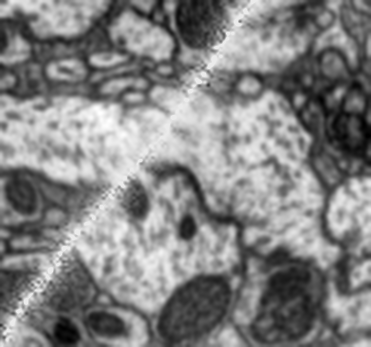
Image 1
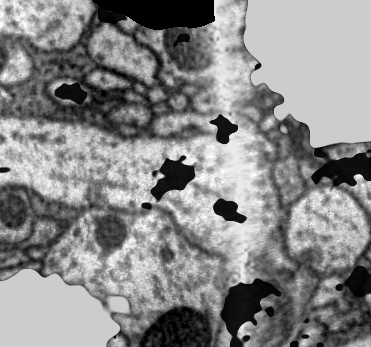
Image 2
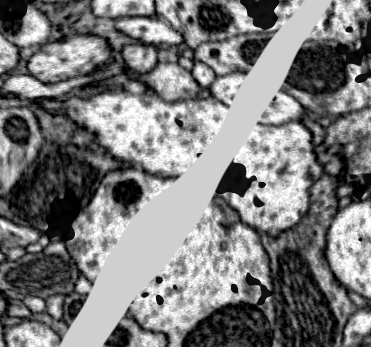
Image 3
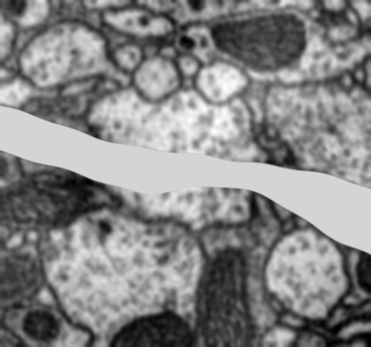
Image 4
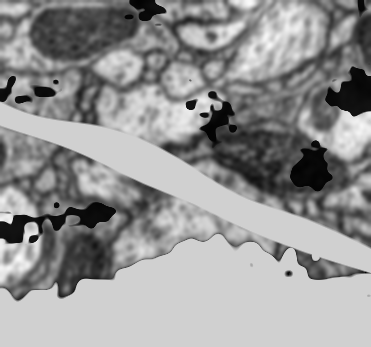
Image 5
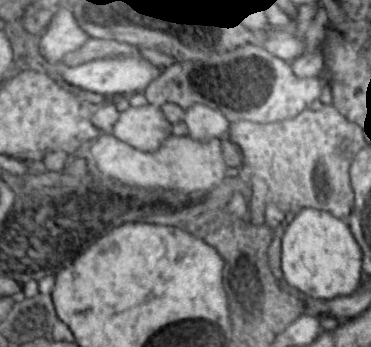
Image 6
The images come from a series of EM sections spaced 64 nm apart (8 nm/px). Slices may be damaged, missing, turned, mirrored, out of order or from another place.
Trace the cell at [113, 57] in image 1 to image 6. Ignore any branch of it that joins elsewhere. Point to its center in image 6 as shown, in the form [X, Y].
[129, 75]

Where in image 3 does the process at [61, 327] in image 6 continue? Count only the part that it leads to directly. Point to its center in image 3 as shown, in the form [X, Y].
[84, 287]

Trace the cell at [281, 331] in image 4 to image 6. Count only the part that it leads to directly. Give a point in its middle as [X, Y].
[301, 333]

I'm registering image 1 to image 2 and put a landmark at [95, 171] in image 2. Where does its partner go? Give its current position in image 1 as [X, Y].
[92, 141]

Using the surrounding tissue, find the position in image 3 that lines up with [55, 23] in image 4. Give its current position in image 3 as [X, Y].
[58, 32]

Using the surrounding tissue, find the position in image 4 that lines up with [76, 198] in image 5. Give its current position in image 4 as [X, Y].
[246, 212]

